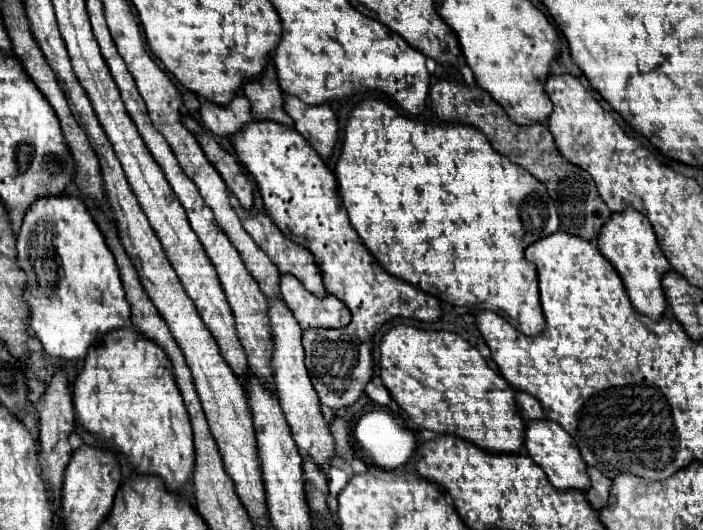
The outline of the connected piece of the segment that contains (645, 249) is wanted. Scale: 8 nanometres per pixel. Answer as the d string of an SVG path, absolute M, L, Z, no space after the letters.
M634 208L614 212L610 216L610 220L604 222L596 244L598 244L598 250L602 252L602 256L620 274L624 288L632 300L632 306L644 316L660 318L666 308L666 298L664 298L660 280L662 280L664 272L670 270L670 264L668 264L666 256L662 254L662 250L656 242L652 224L646 220L646 216L642 212L636 212Z

